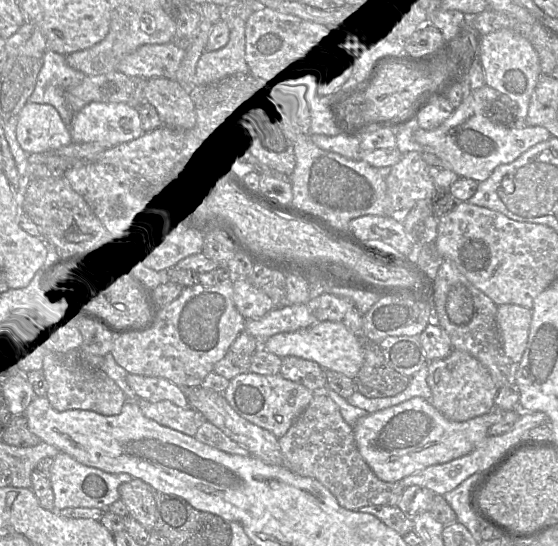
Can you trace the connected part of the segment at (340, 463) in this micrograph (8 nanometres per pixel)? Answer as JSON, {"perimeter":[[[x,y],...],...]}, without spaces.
{"perimeter":[[[317,392],[286,434],[278,438],[284,466],[292,472],[314,478],[324,485],[347,510],[365,506],[396,506],[404,488],[396,482],[380,480],[360,455],[353,427],[343,419],[337,404],[325,393]]]}

